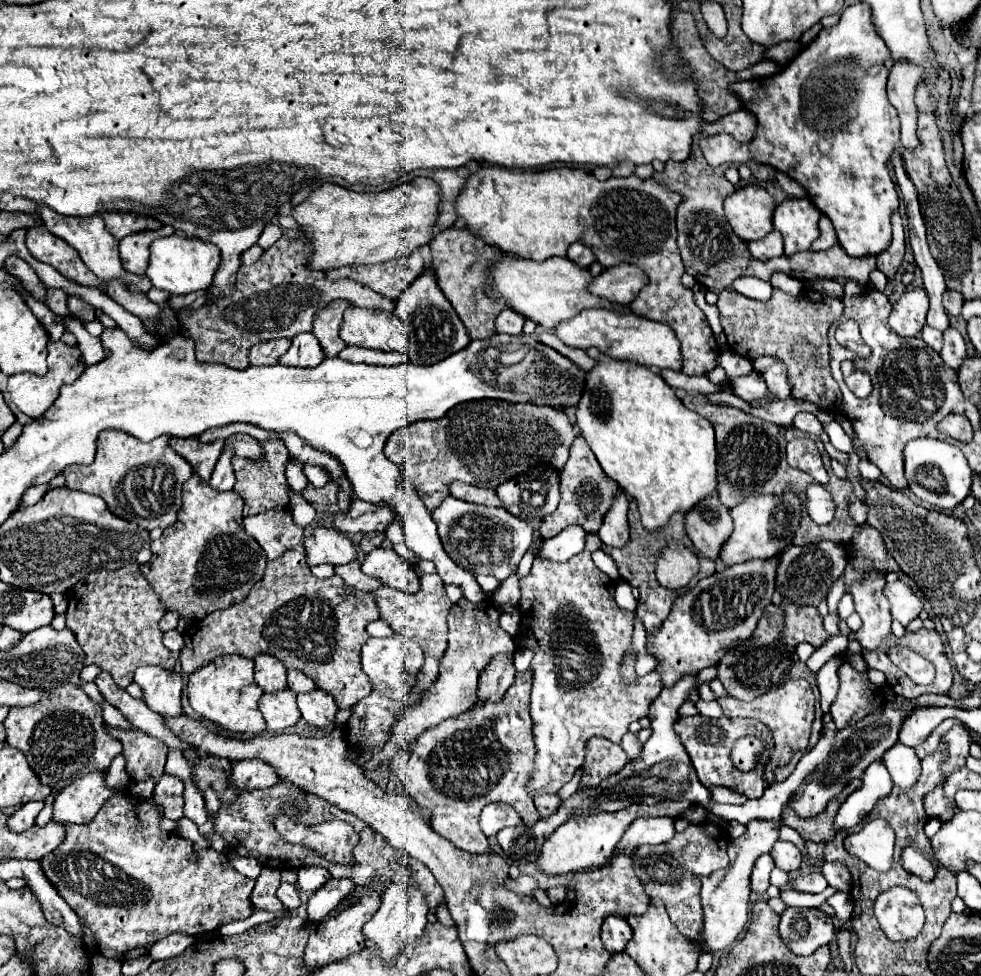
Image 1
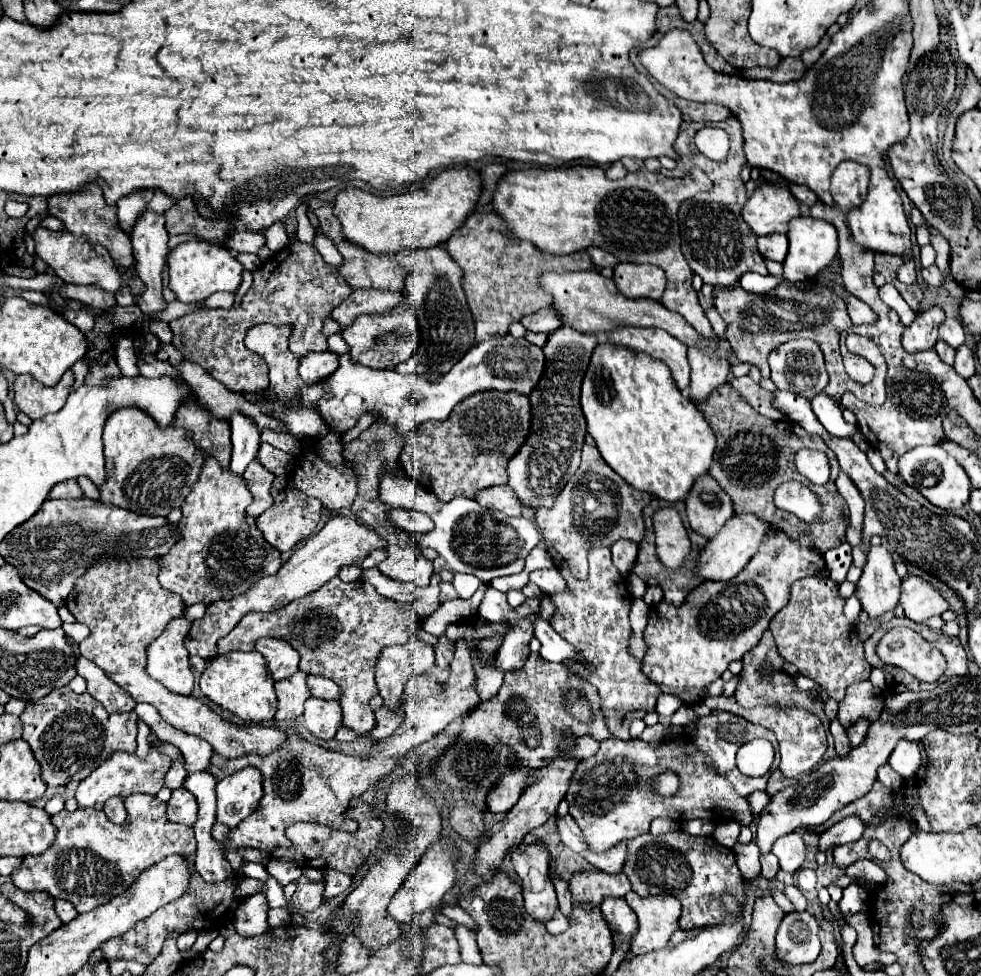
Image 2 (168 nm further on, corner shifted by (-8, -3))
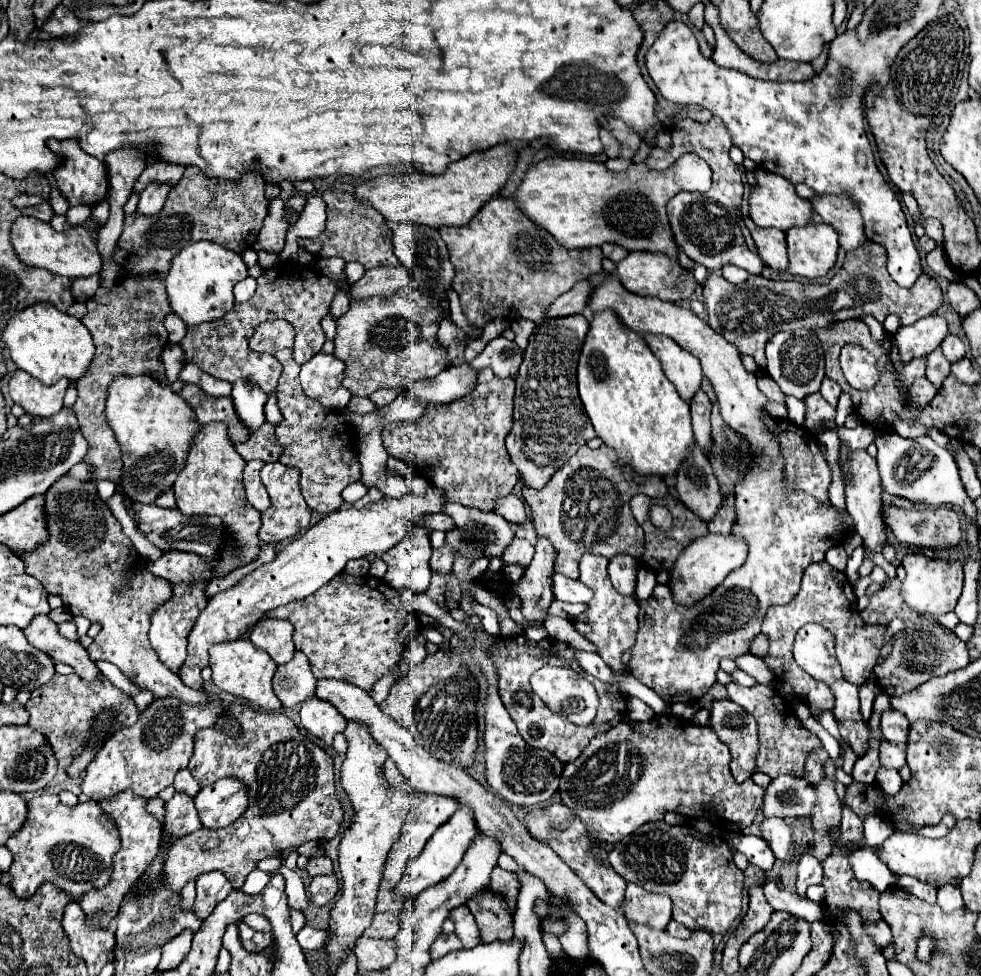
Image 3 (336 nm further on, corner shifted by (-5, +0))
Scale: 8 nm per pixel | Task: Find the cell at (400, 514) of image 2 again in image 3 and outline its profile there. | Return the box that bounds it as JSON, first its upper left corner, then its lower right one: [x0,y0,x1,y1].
[425,514,453,532]

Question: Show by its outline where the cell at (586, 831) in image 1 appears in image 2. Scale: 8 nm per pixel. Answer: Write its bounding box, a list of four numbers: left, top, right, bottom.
[566,735,752,853]

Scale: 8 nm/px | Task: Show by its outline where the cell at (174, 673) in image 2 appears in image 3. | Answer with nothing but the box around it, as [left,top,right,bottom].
[147,550,213,672]

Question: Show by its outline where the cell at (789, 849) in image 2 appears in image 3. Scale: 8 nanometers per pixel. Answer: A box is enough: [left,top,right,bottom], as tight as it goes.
[761,818,791,860]

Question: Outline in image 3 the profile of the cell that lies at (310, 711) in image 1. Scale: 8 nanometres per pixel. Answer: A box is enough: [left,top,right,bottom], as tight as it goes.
[301,698,347,746]

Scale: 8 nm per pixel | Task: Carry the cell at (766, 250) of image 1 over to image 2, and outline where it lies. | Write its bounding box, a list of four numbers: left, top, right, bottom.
[758,233,788,263]

